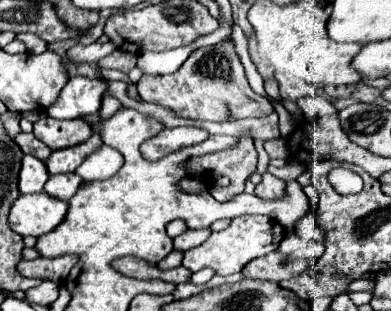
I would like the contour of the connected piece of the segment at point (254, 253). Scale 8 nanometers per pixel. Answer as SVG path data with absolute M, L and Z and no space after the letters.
M252 214L236 216L226 230L212 232L204 244L192 250L186 250L182 266L192 272L198 272L202 268L212 268L220 276L234 274L234 272L240 272L250 260L274 252L282 238L284 238L284 228L270 216L252 216Z

